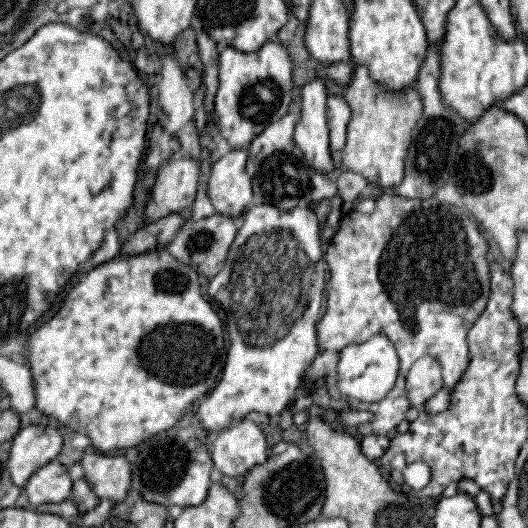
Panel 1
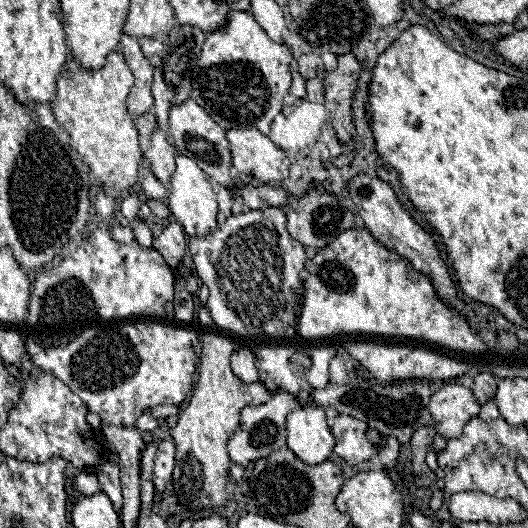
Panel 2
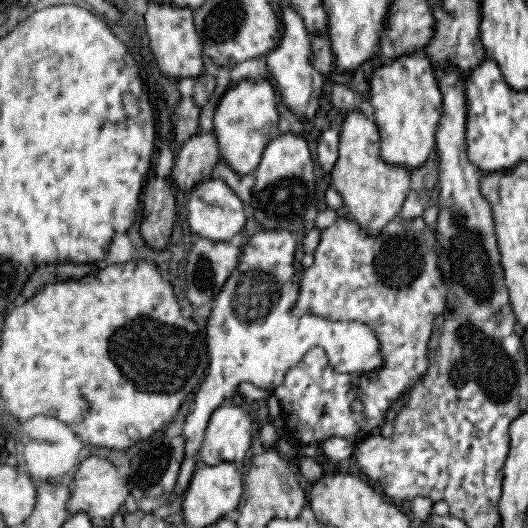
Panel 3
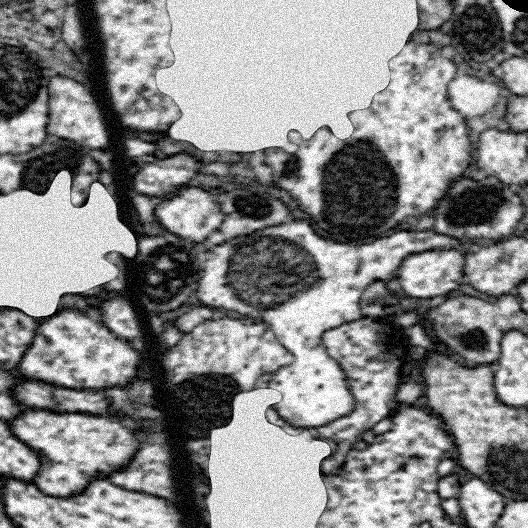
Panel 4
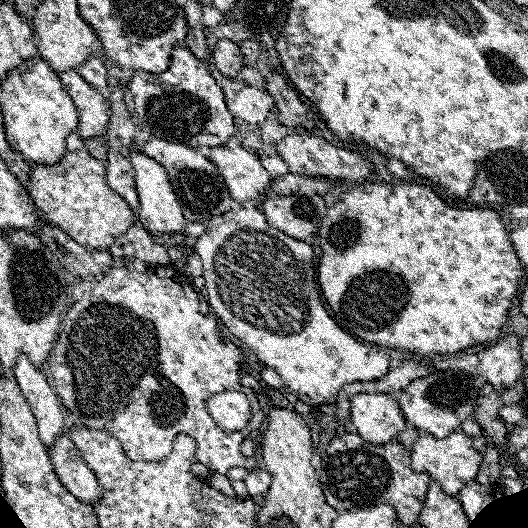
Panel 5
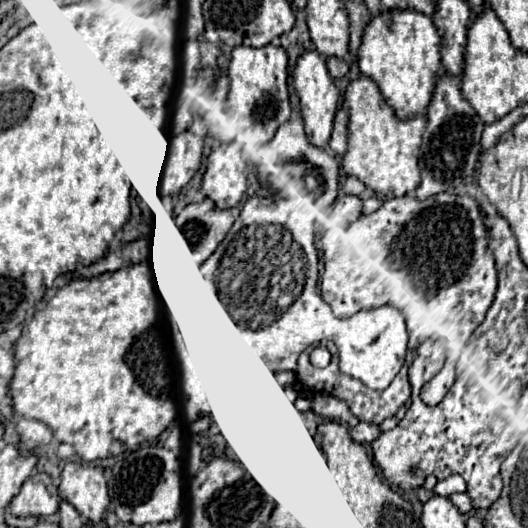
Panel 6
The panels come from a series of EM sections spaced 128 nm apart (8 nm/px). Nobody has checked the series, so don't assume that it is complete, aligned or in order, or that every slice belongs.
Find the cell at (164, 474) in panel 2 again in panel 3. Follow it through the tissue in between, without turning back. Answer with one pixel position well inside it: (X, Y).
(337, 449)

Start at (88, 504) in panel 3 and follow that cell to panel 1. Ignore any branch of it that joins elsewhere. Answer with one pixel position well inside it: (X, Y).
(108, 475)

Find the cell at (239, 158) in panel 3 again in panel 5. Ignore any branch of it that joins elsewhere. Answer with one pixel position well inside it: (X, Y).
(184, 104)

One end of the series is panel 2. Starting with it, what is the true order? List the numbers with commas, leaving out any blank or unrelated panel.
2, 5, 1, 6, 4, 3

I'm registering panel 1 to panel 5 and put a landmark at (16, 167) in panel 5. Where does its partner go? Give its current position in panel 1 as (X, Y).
(425, 53)

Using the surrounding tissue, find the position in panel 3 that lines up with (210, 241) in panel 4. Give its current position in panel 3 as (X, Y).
(243, 228)

